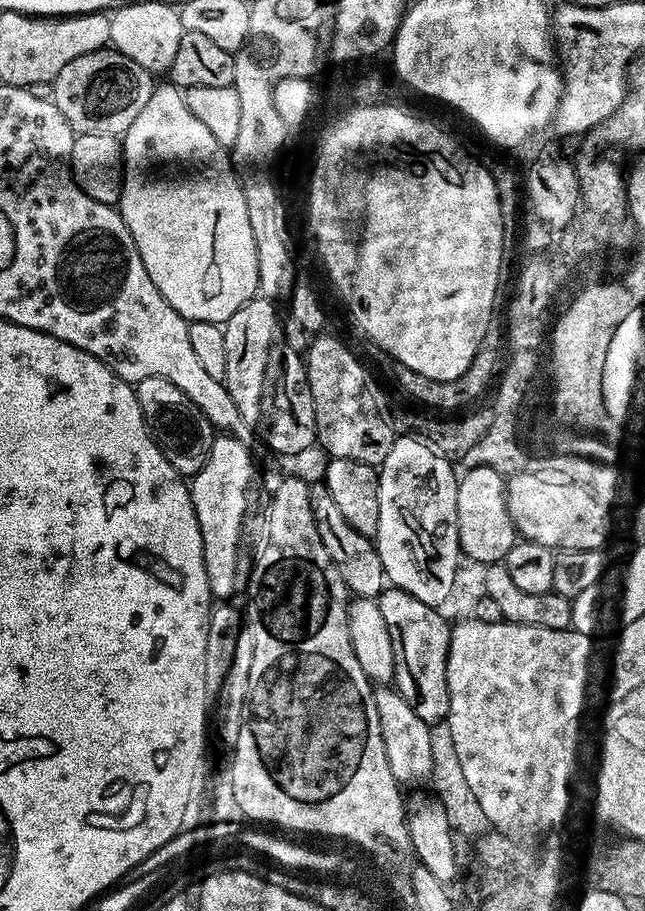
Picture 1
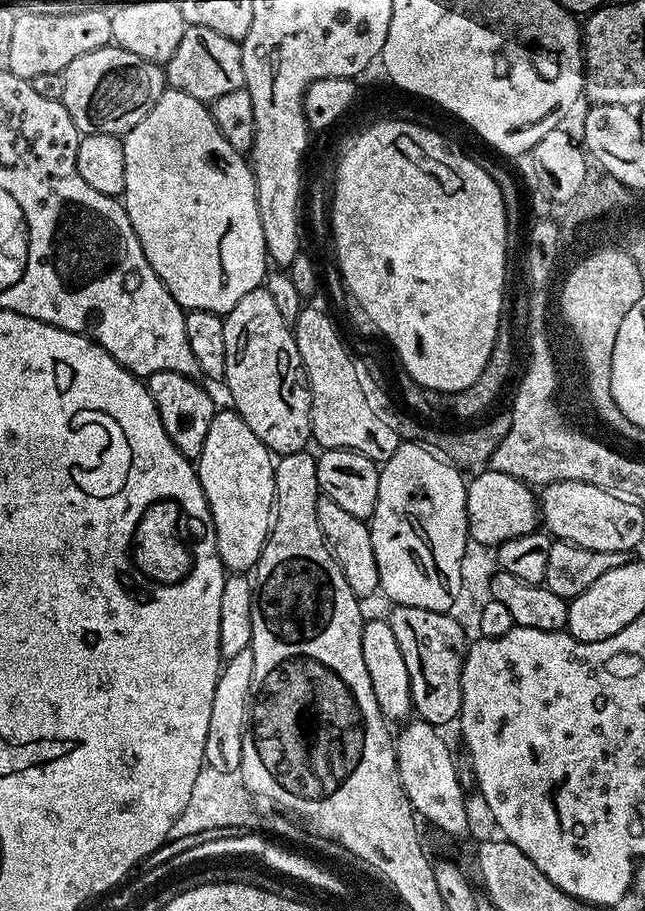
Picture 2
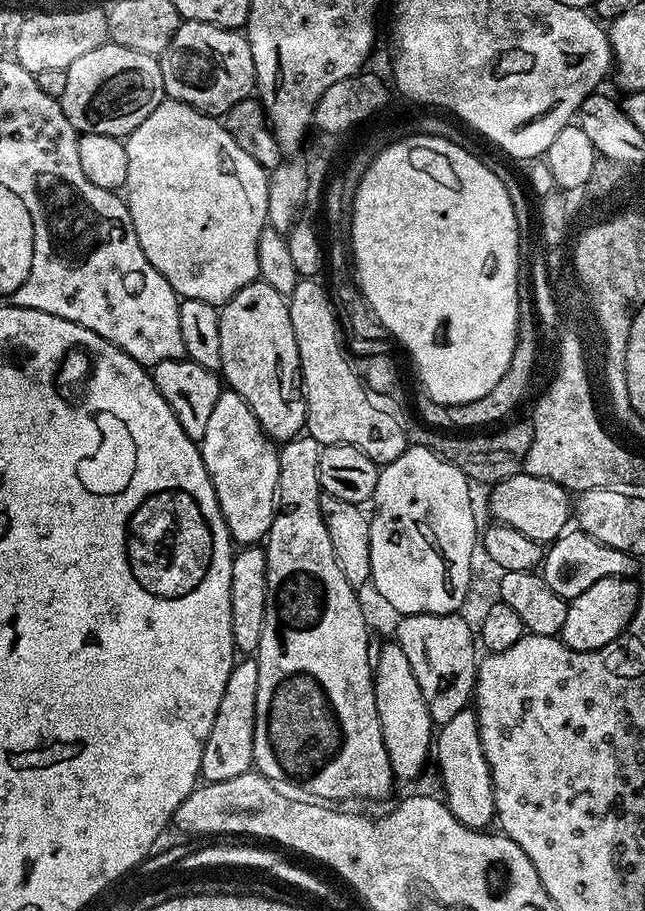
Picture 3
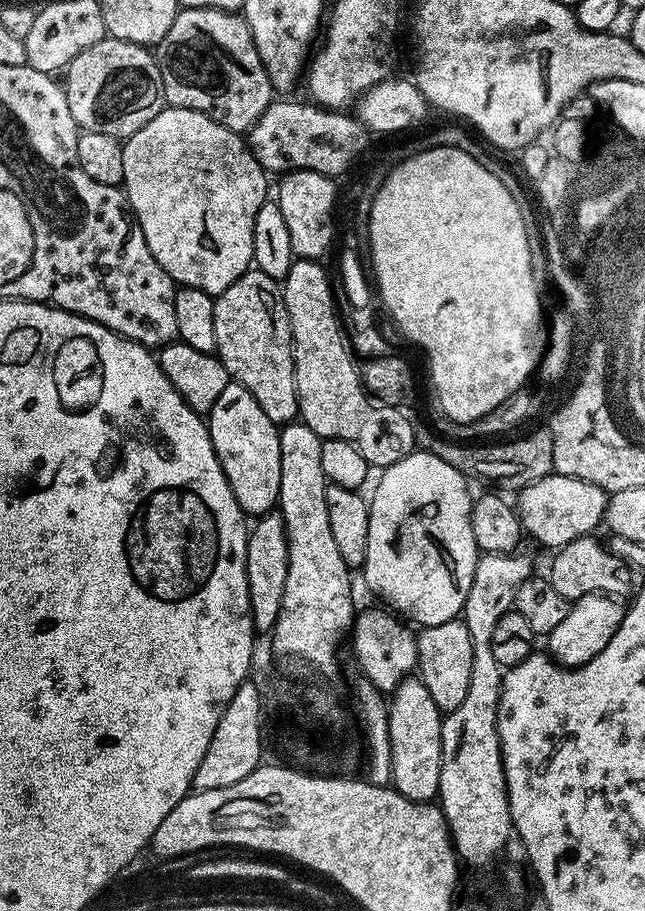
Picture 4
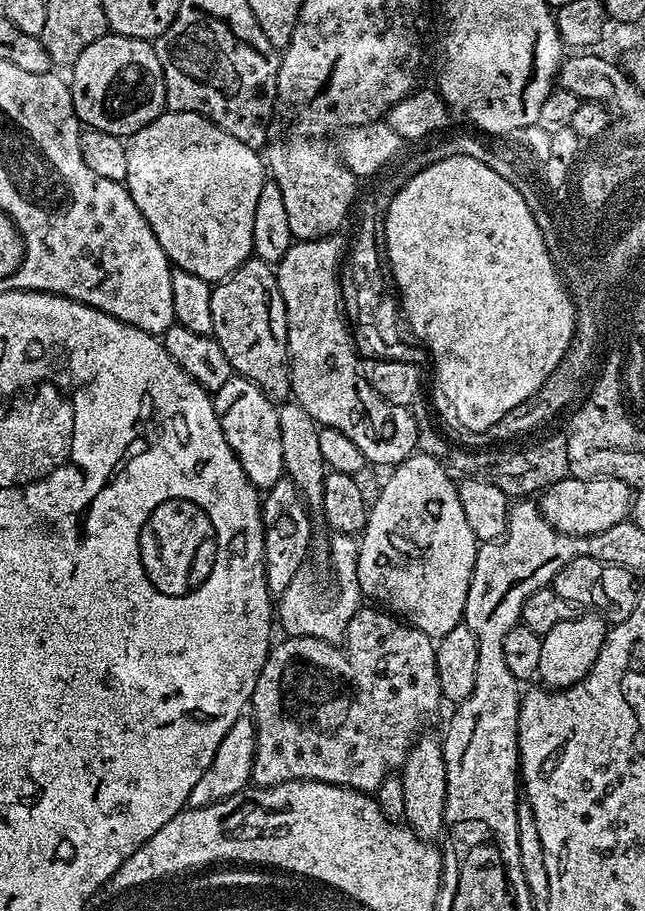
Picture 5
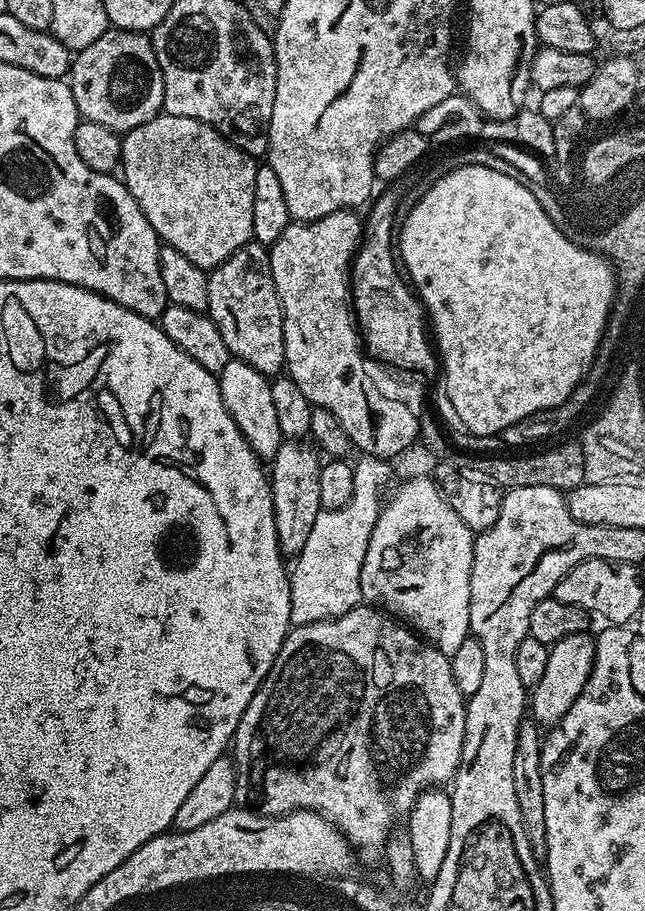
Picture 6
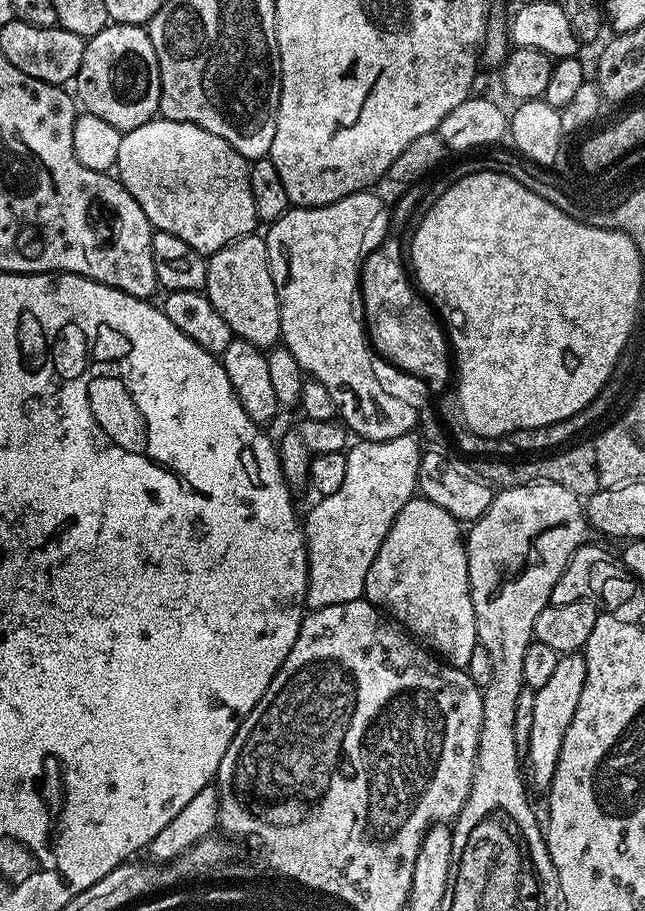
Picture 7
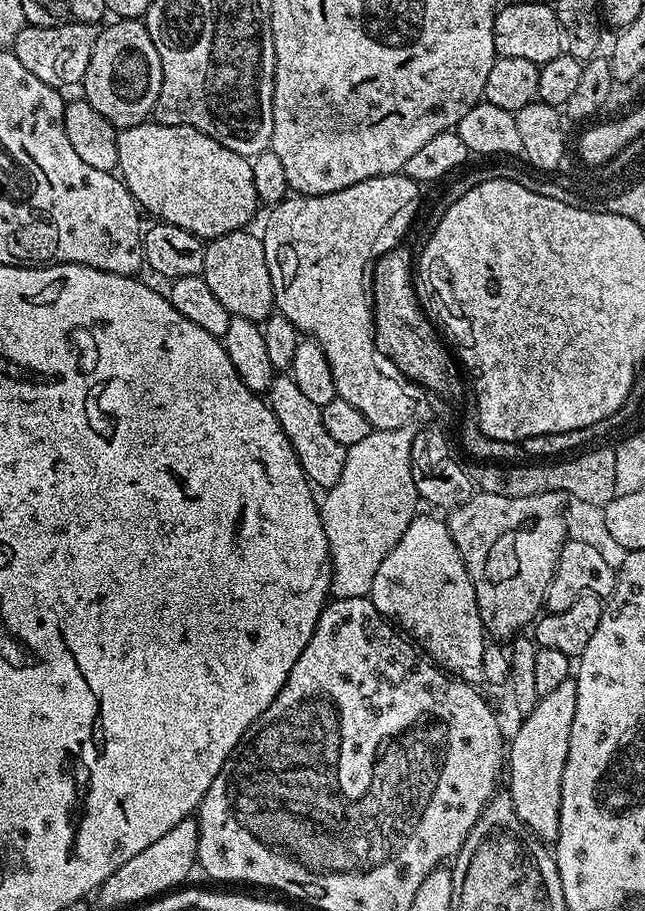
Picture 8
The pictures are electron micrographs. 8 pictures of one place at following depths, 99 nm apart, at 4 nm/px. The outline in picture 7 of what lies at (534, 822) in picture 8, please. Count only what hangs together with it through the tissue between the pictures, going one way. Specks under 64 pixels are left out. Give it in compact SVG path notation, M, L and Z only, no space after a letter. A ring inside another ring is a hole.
M570 652L561 655L558 666L554 666L547 682L535 689L534 719L530 725L530 742L526 753L526 776L531 787L533 784L540 790L546 790L552 785L558 753L562 750L562 738L566 738L566 729L570 727L570 722L574 722L574 710L578 710L582 686L586 686L586 662L580 652Z

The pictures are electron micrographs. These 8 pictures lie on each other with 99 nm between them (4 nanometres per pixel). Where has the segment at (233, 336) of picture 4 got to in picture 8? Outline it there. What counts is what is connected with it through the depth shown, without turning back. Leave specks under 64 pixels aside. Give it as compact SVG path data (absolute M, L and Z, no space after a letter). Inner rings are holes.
M241 230L222 234L204 245L204 270L206 286L214 293L214 298L226 306L230 315L247 320L263 322L273 315L276 299L274 286L270 282L270 270L266 262L263 239L252 230Z

